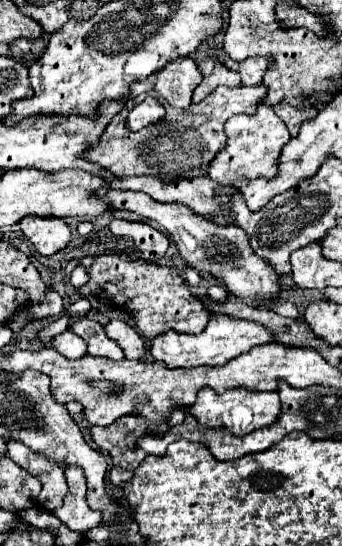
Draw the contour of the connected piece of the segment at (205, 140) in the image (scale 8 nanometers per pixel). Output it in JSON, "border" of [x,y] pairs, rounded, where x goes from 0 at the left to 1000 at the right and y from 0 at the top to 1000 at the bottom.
{"border":[[[637,158],[596,187],[556,190],[538,201],[503,198],[485,190],[480,179],[456,176],[474,194],[485,198],[485,212],[474,223],[456,223],[444,231],[427,231],[421,238],[386,242],[374,238],[368,209],[415,187],[415,176],[380,183],[368,198],[351,205],[351,216],[339,212],[316,234],[304,238],[292,264],[257,275],[251,289],[263,297],[292,300],[298,308],[316,308],[333,322],[368,326],[368,322],[456,322],[468,330],[515,330],[515,326],[573,326],[573,322],[602,322],[602,308],[614,297],[632,289],[632,282],[661,267],[661,245],[655,245],[655,223],[684,212],[684,209],[743,209],[760,179],[778,176],[778,158]]]}

